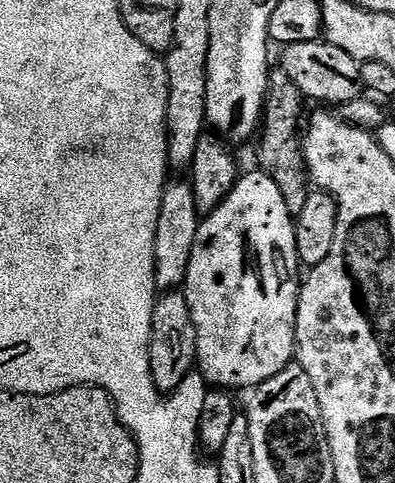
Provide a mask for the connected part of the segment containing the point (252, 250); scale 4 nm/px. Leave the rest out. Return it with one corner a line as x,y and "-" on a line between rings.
255,172
255,174
243,173
237,184
228,192
228,196
211,214
205,215
199,221
196,240
192,244
192,260
188,260
186,269
186,281
184,293
188,300
188,308
192,312
192,324
196,328
196,348
198,349
197,369
207,383
214,388
225,388
231,392
239,392
247,386
253,388
259,386
264,380
276,376
284,367
291,365
296,358
296,312
298,311
298,292
300,289
300,263
296,252
296,232
294,231
295,215
290,213
288,204
284,204
284,196
280,196
280,188
267,174

